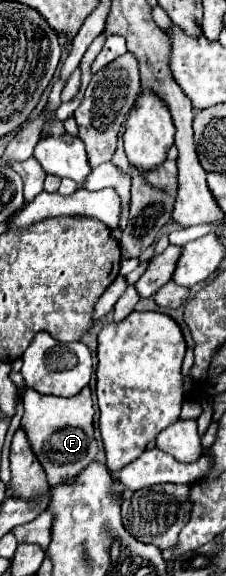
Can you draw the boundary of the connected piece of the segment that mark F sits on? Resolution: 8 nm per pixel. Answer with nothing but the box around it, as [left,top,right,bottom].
[20,387,98,485]

